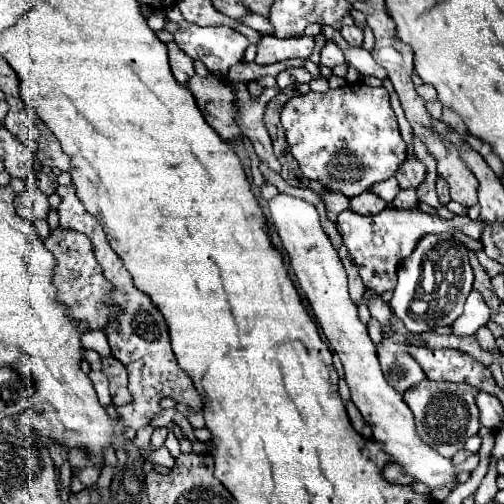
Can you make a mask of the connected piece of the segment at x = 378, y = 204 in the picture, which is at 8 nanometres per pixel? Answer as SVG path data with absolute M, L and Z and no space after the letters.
M365 190L363 194L351 198L351 210L359 214L379 214L385 208L387 208L387 202L377 194L373 194L371 190Z

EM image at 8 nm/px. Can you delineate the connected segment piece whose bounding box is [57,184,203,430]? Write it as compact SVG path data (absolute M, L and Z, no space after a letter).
M73 184L59 186L57 194L61 196L61 204L57 208L59 210L61 228L83 232L83 234L89 236L89 240L93 242L95 258L97 258L97 262L103 268L103 276L113 286L105 294L105 298L111 300L115 306L119 306L119 312L111 312L109 314L109 324L105 326L105 334L107 334L113 358L123 362L123 366L129 372L129 390L133 394L133 402L131 404L117 408L117 412L123 418L121 428L123 426L131 426L131 428L139 430L141 426L149 424L153 414L159 414L162 410L161 406L159 406L161 398L173 398L175 402L183 402L183 404L189 404L195 410L201 410L203 408L203 400L201 400L197 388L193 386L191 378L187 376L187 372L181 370L177 360L175 360L175 354L173 354L171 344L169 344L169 330L167 330L167 324L165 324L165 318L163 318L161 310L151 302L151 298L147 294L143 294L141 290L135 288L133 278L127 272L123 260L109 246L101 224L95 222L95 218L79 202L75 186Z

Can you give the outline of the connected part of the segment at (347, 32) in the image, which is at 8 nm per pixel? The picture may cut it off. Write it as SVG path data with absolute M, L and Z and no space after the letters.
M355 24L341 28L341 34L343 34L343 38L345 38L351 46L361 46L361 44L363 44L363 30L357 28Z

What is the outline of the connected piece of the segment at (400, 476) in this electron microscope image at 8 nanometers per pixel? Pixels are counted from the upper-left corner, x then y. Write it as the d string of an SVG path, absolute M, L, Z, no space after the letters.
M387 462L383 468L383 476L387 482L391 484L411 484L413 480L407 478L407 474L403 474L403 470L399 470L399 466L395 466L393 462Z

